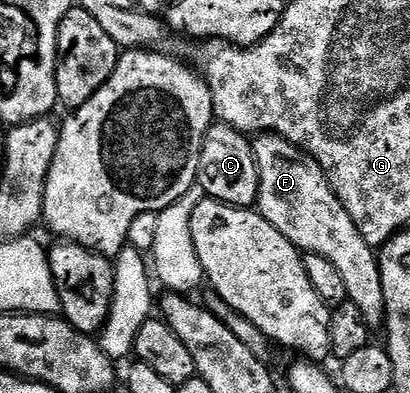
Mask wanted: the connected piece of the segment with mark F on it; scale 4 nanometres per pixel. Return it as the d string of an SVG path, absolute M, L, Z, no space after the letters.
M274 134L256 135L251 149L259 171L257 211L274 228L281 230L281 234L285 234L300 253L312 252L321 258L329 258L345 281L347 298L357 306L357 310L361 310L361 318L365 318L372 330L382 329L387 311L376 249L361 238L361 230L353 226L353 218L349 218L345 206L341 206L317 161Z

